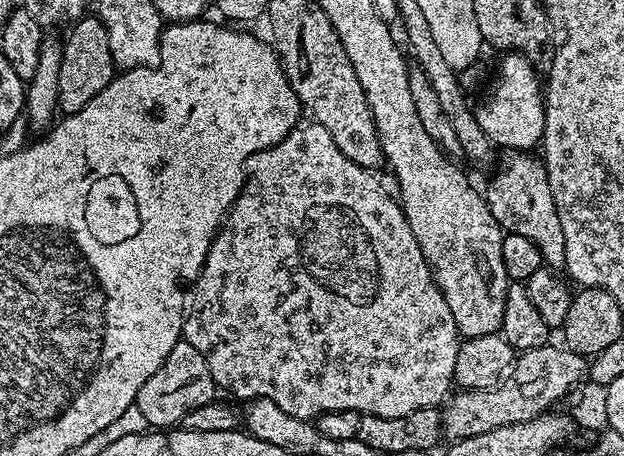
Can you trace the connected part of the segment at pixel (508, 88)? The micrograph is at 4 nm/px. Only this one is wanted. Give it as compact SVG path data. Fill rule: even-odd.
M516 52L505 54L498 71L498 81L475 106L473 115L489 140L509 150L533 150L544 136L544 95L535 66L524 55Z

